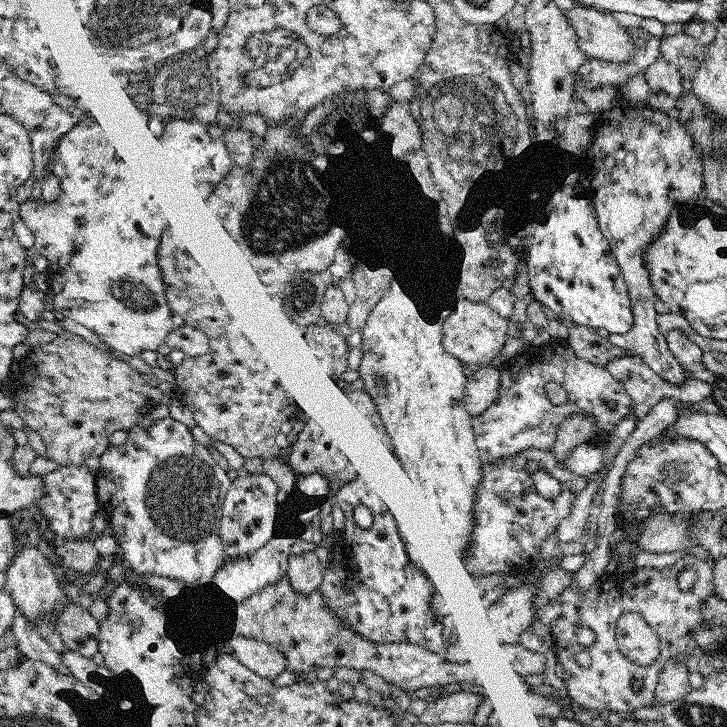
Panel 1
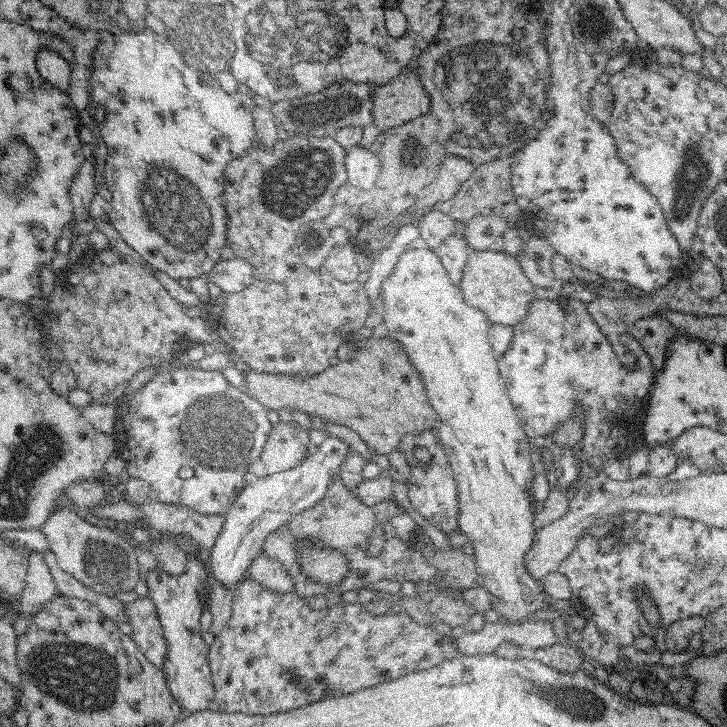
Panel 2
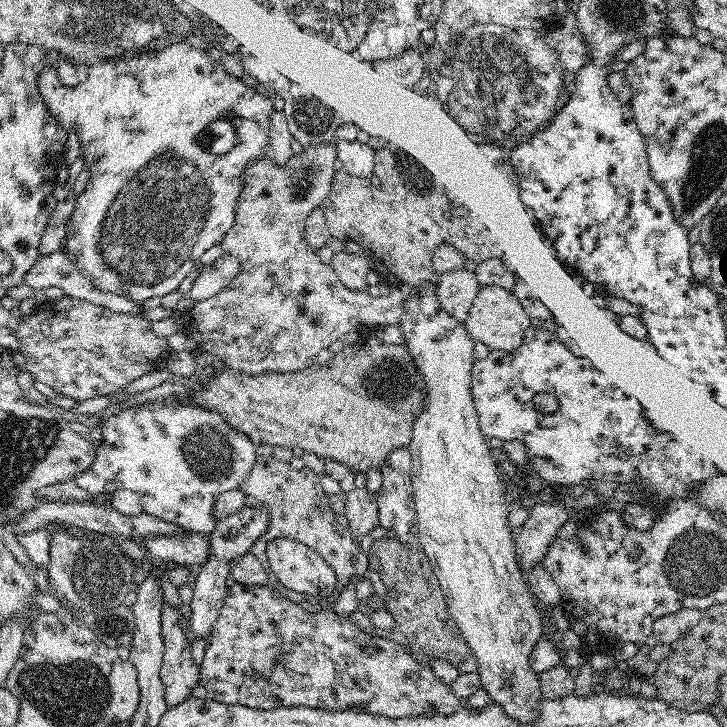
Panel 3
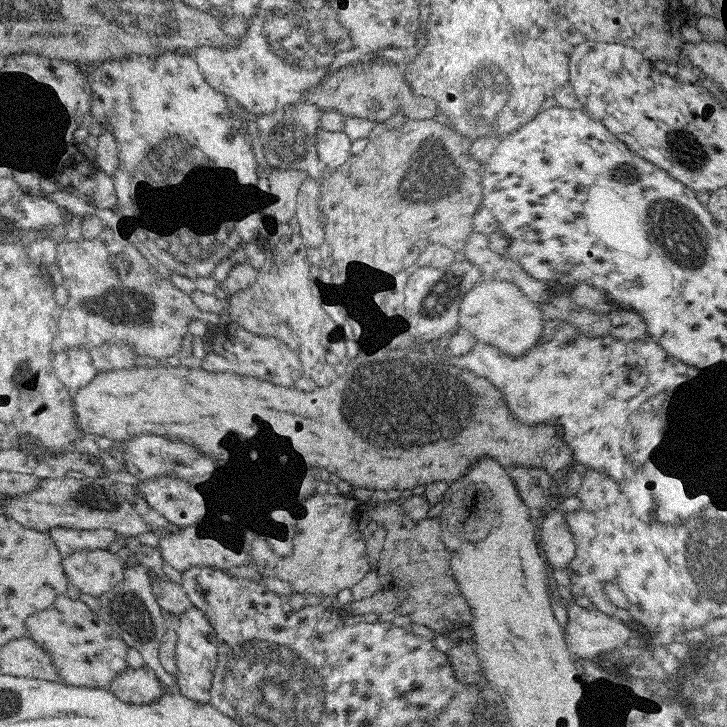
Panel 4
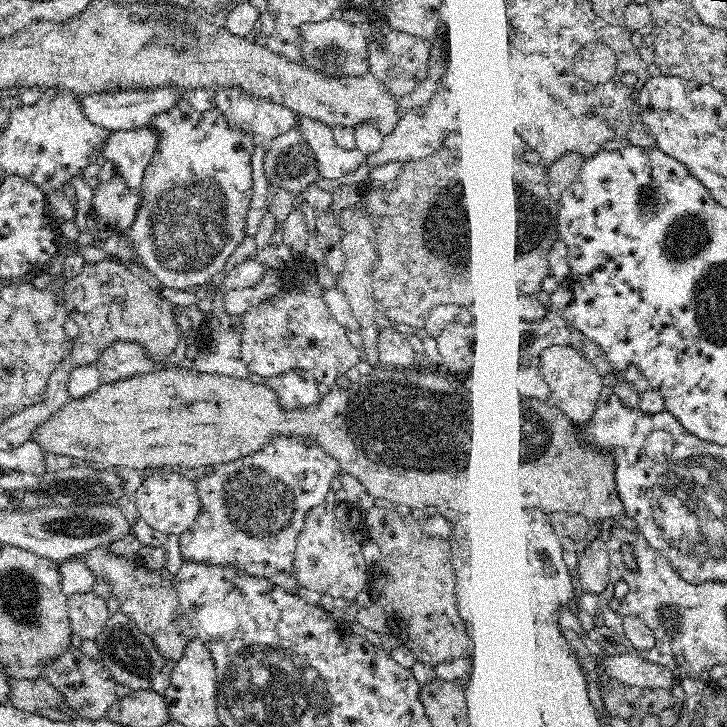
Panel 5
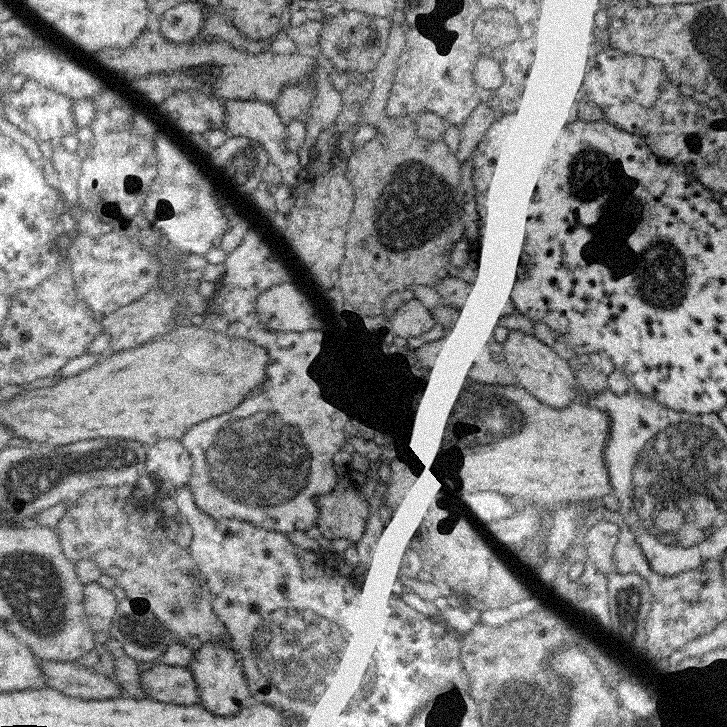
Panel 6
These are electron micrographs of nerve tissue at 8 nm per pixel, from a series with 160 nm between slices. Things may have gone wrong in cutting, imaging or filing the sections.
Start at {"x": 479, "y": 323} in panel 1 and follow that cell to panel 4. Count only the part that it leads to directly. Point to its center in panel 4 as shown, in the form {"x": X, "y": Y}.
{"x": 491, "y": 310}

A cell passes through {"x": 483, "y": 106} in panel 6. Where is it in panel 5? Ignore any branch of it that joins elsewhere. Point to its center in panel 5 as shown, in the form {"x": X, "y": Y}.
{"x": 563, "y": 172}

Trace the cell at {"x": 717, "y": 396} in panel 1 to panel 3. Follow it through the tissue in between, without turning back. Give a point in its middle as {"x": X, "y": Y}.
{"x": 601, "y": 436}

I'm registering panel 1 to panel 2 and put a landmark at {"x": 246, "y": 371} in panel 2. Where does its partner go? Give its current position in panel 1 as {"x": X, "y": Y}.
{"x": 210, "y": 435}

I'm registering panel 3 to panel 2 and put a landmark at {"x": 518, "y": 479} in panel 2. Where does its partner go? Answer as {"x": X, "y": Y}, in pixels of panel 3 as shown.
{"x": 475, "y": 479}

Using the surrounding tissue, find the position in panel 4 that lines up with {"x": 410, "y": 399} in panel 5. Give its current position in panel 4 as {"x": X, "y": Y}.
{"x": 394, "y": 382}

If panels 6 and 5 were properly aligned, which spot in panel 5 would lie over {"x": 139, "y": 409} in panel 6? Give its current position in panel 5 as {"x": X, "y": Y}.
{"x": 137, "y": 438}

